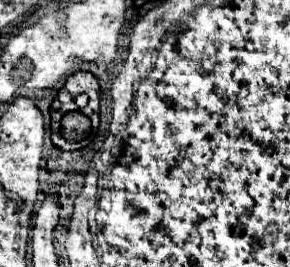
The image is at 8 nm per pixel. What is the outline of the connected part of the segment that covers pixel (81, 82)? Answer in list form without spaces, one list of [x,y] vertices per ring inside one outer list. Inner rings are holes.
[[[78,71],[74,75],[68,77],[68,81],[64,83],[64,87],[58,93],[58,99],[62,103],[64,111],[82,111],[84,115],[88,115],[92,119],[92,127],[94,131],[98,129],[98,103],[100,103],[100,85],[98,79],[88,73],[88,71]],[[80,93],[88,93],[90,101],[86,107],[78,107],[76,105],[76,97]]]

